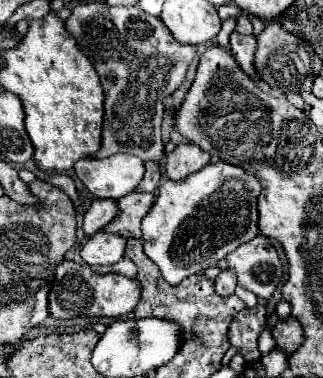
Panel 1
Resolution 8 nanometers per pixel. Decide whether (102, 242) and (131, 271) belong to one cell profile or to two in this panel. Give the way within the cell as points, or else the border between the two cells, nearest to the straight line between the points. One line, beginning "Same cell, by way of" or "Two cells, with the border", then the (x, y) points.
Two cells, with the border (91, 266), (114, 265), (115, 263), (118, 263), (123, 257)

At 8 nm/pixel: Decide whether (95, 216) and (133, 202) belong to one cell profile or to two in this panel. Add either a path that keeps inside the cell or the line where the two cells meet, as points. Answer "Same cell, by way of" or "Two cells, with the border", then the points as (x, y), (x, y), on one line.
Two cells, with the border (104, 230), (104, 227), (107, 227), (120, 214), (119, 203), (117, 202), (117, 200)

